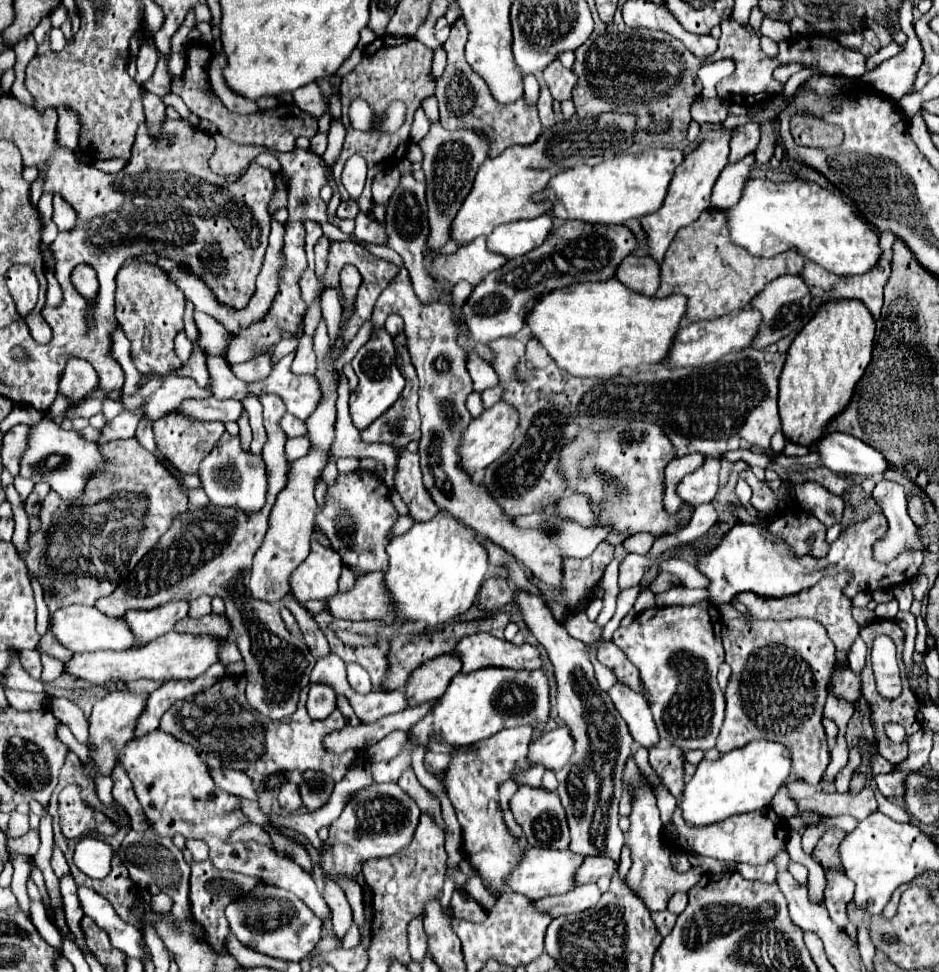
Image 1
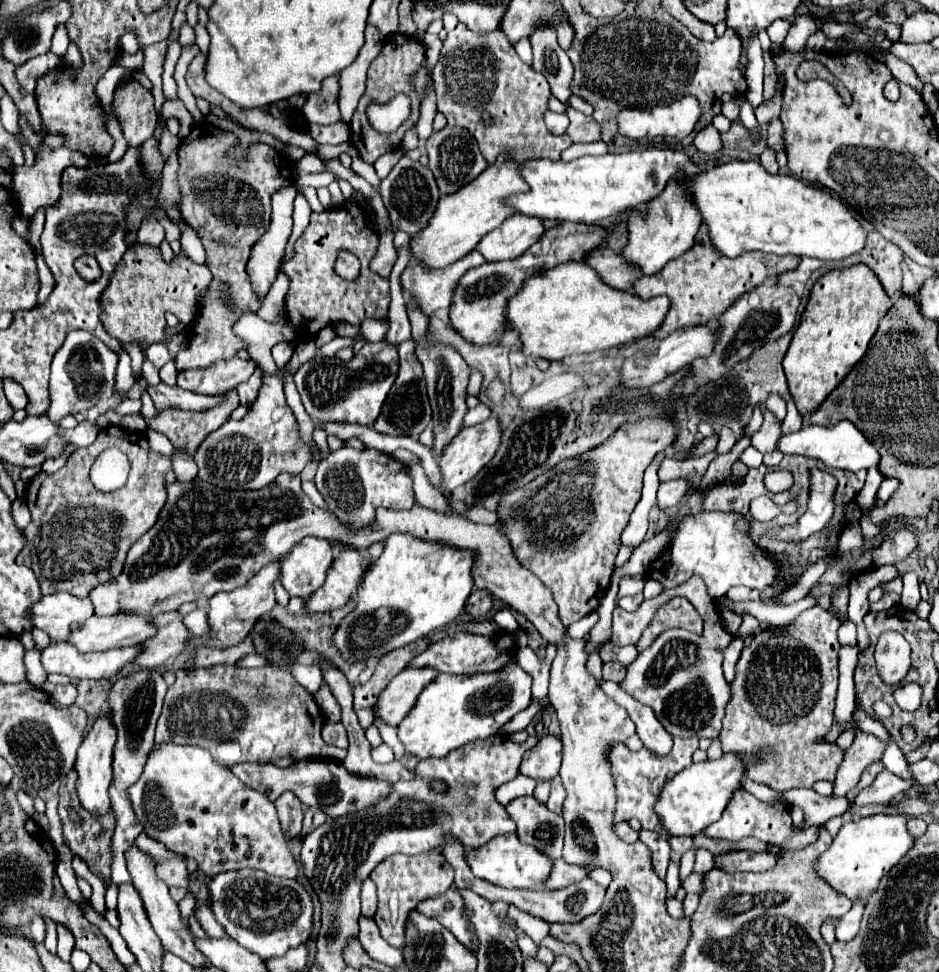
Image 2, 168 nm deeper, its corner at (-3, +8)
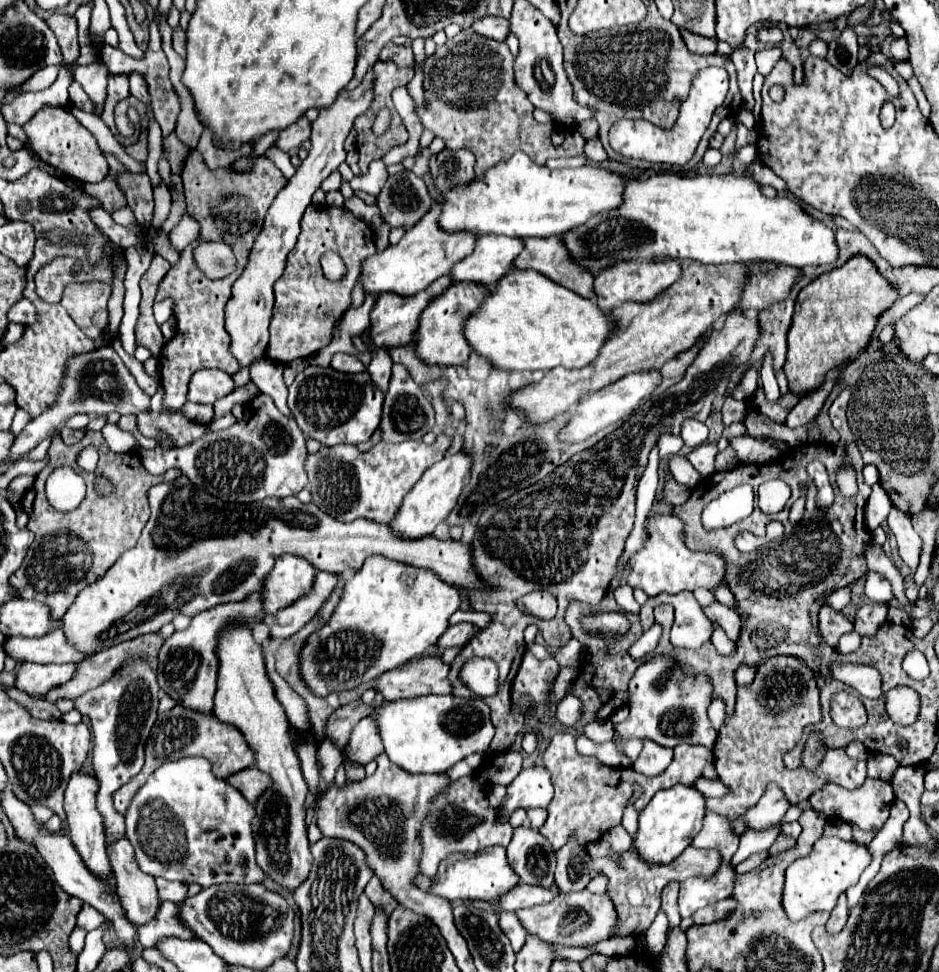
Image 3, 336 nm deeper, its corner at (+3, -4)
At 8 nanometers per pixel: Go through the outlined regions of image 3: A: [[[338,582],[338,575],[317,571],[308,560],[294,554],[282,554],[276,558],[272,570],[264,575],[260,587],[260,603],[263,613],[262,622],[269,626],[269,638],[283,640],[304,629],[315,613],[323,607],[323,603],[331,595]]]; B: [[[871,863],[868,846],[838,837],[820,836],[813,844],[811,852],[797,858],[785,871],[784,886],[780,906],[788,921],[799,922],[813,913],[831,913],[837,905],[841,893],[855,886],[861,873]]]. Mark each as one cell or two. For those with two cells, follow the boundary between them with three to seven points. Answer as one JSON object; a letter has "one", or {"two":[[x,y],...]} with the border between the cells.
{"A":{"two":[[318,571],[314,575],[311,587],[306,593],[301,594],[281,609],[266,615]]},"B":"one"}

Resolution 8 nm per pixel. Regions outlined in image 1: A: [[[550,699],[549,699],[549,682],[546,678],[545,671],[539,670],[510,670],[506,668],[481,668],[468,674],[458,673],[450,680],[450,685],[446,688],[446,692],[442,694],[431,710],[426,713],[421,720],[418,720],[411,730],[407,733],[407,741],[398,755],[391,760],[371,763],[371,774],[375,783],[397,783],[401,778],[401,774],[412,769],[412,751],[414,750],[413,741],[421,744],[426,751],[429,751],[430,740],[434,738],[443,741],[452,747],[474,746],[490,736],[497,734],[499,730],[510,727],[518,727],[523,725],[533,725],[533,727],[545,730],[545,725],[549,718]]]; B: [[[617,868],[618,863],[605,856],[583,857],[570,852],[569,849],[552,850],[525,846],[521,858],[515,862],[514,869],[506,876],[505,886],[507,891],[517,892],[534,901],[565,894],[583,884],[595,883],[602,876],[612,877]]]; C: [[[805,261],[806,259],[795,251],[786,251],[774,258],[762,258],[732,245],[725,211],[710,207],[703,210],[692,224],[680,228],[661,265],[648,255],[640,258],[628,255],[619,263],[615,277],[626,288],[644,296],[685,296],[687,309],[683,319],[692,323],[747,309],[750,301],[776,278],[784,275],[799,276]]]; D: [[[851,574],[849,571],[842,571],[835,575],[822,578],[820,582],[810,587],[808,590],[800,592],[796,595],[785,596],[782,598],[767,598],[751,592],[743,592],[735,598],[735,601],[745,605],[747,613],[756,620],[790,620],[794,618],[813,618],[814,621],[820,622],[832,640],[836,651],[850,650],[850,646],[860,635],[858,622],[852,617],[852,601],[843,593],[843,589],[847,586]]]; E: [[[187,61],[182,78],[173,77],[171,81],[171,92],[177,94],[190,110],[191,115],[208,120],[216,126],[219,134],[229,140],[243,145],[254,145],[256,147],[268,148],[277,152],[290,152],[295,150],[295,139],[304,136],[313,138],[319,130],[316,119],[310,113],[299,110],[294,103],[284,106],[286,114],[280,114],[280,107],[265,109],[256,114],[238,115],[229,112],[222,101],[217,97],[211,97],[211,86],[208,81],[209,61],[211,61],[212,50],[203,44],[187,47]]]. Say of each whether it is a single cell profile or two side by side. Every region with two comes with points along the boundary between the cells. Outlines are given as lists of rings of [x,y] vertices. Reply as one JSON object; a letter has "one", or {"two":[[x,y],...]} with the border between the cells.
{"A":"one","B":{"two":[[584,857],[574,873],[575,886]]},"C":{"two":[[660,265],[659,285],[653,293],[654,296]]},"D":"one","E":"one"}

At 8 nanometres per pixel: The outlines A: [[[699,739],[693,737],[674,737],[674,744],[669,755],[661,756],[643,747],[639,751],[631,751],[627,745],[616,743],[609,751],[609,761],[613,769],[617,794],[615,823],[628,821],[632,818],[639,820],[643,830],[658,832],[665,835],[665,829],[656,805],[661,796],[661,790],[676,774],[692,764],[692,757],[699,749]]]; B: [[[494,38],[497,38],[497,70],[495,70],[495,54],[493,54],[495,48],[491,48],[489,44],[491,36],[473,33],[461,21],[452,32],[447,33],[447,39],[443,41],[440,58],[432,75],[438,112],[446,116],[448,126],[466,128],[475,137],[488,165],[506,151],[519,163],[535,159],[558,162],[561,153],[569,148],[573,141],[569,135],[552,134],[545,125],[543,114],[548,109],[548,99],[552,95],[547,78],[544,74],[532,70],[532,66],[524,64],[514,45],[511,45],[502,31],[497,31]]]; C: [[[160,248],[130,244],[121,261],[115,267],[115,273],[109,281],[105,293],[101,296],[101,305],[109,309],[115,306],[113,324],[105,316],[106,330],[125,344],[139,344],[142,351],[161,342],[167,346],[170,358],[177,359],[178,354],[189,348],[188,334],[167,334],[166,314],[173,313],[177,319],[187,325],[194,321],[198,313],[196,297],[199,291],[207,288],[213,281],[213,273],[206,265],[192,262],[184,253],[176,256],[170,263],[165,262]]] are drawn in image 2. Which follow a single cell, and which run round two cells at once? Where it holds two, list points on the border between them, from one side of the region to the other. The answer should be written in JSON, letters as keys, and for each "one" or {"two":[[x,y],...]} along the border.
{"A":"one","B":"one","C":"one"}

